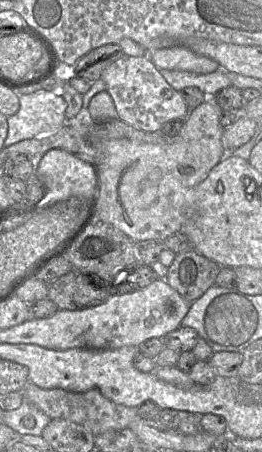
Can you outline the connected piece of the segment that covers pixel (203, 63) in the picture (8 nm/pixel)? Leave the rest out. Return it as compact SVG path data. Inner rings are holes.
M181 46L148 51L148 57L157 69L187 71L196 74L213 73L220 69L215 60Z

